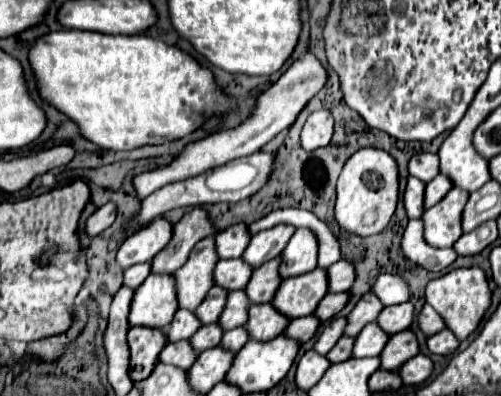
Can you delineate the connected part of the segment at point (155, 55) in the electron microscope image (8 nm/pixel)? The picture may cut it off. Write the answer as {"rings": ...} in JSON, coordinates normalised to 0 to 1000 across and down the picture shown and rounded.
{"rings":[[[122,76],[122,81],[102,81],[102,86],[90,86],[82,91],[70,116],[62,121],[58,131],[58,152],[62,152],[62,167],[70,177],[70,192],[74,192],[74,217],[78,217],[78,232],[82,242],[102,258],[114,278],[122,278],[126,288],[134,288],[150,313],[158,313],[162,323],[162,338],[182,354],[186,364],[202,369],[202,374],[214,374],[214,379],[269,379],[269,374],[281,374],[281,369],[317,369],[325,364],[329,354],[357,354],[381,333],[389,333],[401,313],[401,298],[397,288],[417,273],[417,258],[421,258],[421,283],[465,283],[473,278],[473,258],[453,242],[437,212],[429,207],[425,197],[425,182],[409,167],[401,167],[385,141],[377,141],[373,131],[357,126],[353,116],[341,116],[325,101],[309,101],[301,91],[218,91],[218,86],[190,86],[190,81],[166,81],[166,76]]]}

